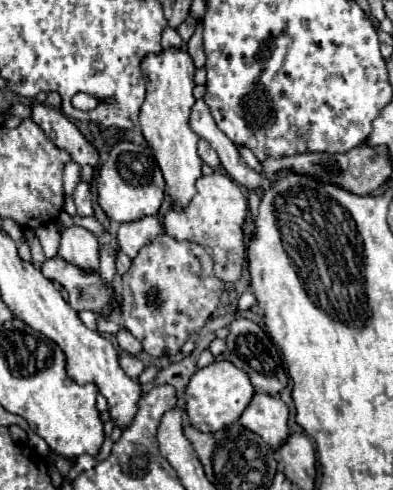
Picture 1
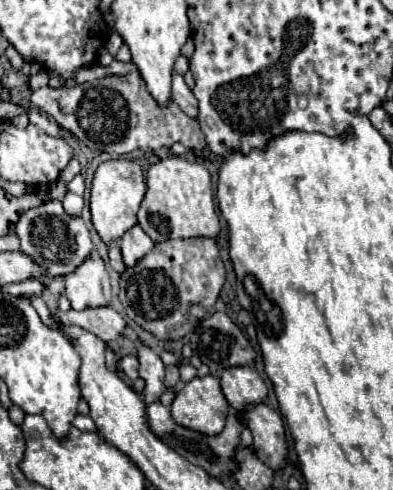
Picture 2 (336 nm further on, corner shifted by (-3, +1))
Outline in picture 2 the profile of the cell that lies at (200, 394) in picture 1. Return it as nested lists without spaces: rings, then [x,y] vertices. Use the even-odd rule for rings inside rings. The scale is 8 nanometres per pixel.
[[[215,375],[195,377],[183,385],[171,405],[171,415],[179,425],[197,429],[205,435],[217,435],[225,427],[229,403]]]

